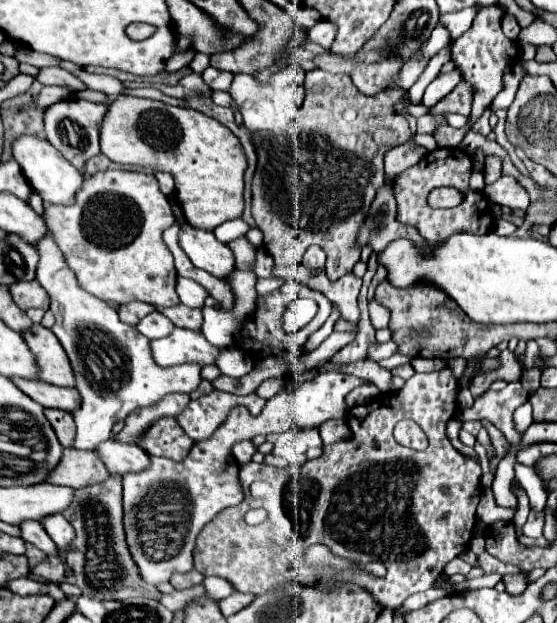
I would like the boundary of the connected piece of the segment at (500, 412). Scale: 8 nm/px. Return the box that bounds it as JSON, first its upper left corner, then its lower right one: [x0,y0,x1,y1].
[456,382,524,444]

